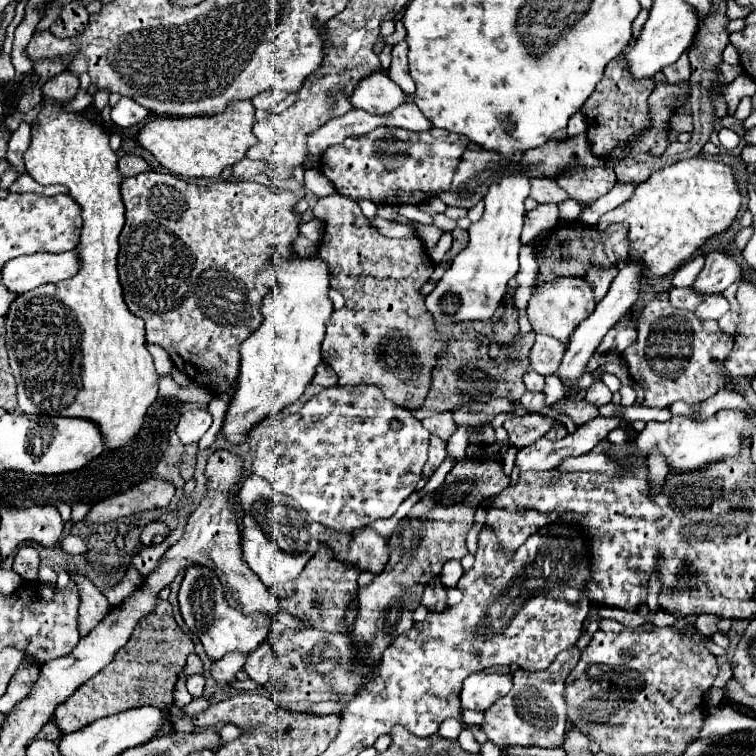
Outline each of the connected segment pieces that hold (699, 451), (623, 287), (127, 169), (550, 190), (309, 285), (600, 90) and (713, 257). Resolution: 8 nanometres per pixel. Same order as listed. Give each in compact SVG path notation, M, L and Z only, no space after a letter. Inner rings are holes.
M719 410L705 422L673 416L669 422L647 422L647 428L639 434L637 440L629 442L629 446L637 446L641 450L651 450L653 446L659 446L669 460L669 474L681 474L699 470L719 458L737 456L741 450L741 434L749 434L751 428L751 420L739 410ZM739 424L743 424L743 428L735 428ZM735 434L739 436L739 444L735 444Z
M629 260L625 266L619 268L607 296L597 304L595 312L575 328L575 332L571 336L571 342L567 344L567 352L563 356L563 362L559 366L559 378L561 380L577 380L585 372L585 366L587 366L591 354L595 352L595 348L599 346L599 340L603 340L607 330L611 330L631 310L631 306L639 298L641 276L643 276L643 268L639 268L639 260Z
M125 154L125 156L119 158L119 170L121 170L123 176L135 176L135 174L141 174L141 172L149 170L149 166L141 156Z
M533 178L531 180L531 198L535 198L537 202L563 202L569 198L569 194L565 190L561 190L557 186L555 180L551 178Z
M321 258L281 260L275 276L279 280L279 292L271 292L265 298L261 326L239 348L241 366L237 386L221 428L221 434L229 444L243 444L247 434L263 418L297 402L303 396L305 386L311 382L315 366L321 362L325 324L333 314L327 298L331 278L327 264Z
M617 56L611 64L607 64L595 92L581 108L587 118L587 140L593 156L611 156L619 144L631 144L631 140L647 128L647 120L651 120L647 104L651 88L655 88L653 80L631 80L631 72L627 72L627 60L623 60L623 56Z
M713 252L705 256L703 270L693 282L693 290L703 296L721 294L729 284L737 282L739 276L741 276L741 268L733 260L733 256L725 252Z

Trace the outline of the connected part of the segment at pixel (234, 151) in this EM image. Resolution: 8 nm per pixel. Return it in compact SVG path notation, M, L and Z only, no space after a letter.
M233 100L233 104L227 104L227 108L215 116L155 118L143 126L139 142L171 174L183 178L217 178L225 166L233 166L245 158L245 152L257 144L251 132L253 122L255 108L251 100Z

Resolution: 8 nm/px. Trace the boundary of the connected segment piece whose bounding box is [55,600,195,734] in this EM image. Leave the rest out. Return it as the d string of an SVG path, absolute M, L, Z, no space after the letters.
M157 600L155 610L139 620L133 630L131 640L123 650L117 652L115 660L107 664L95 678L87 680L77 692L55 710L55 724L61 734L71 734L93 720L125 712L141 706L155 706L161 712L169 712L173 704L173 688L177 674L185 666L187 656L193 652L193 640L181 632L175 624L171 604L167 600Z

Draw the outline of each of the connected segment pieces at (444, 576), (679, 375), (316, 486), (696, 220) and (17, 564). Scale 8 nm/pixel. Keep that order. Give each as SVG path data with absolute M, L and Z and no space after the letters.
M451 560L451 562L447 562L447 564L443 566L443 572L441 572L441 576L439 576L439 578L441 578L441 584L443 584L445 588L455 588L461 576L463 576L461 562Z
M651 300L637 312L635 328L637 340L629 348L625 348L621 358L629 366L633 380L645 392L643 396L645 406L665 408L677 400L683 400L687 404L699 404L723 388L721 372L727 354L733 350L733 338L729 334L723 334L715 320L699 320L693 312L675 308L669 300Z
M359 384L355 390L349 390L347 386L331 386L331 388L325 388L321 390L319 394L315 394L311 400L305 402L305 406L293 414L293 416L287 416L285 420L273 424L261 438L261 442L257 444L257 452L255 452L255 462L253 462L253 474L265 478L273 488L275 492L279 494L285 494L285 496L291 496L315 522L327 526L327 528L333 528L333 530L343 530L343 528L363 528L363 526L369 526L371 522L379 520L379 518L391 518L395 514L395 510L399 508L399 504L409 498L413 492L415 492L415 486L417 482L421 480L421 470L423 470L423 464L427 462L427 448L429 448L429 432L423 428L423 424L405 408L393 404L391 400L387 400L381 390L377 386L365 386L365 384Z
M695 156L653 172L639 184L631 200L603 214L597 228L605 230L611 222L627 222L631 258L643 260L645 276L665 276L691 260L709 238L729 230L739 210L741 194L731 166Z
M25 546L19 548L13 560L13 570L21 574L25 580L37 580L37 570L39 570L39 554L35 548Z

